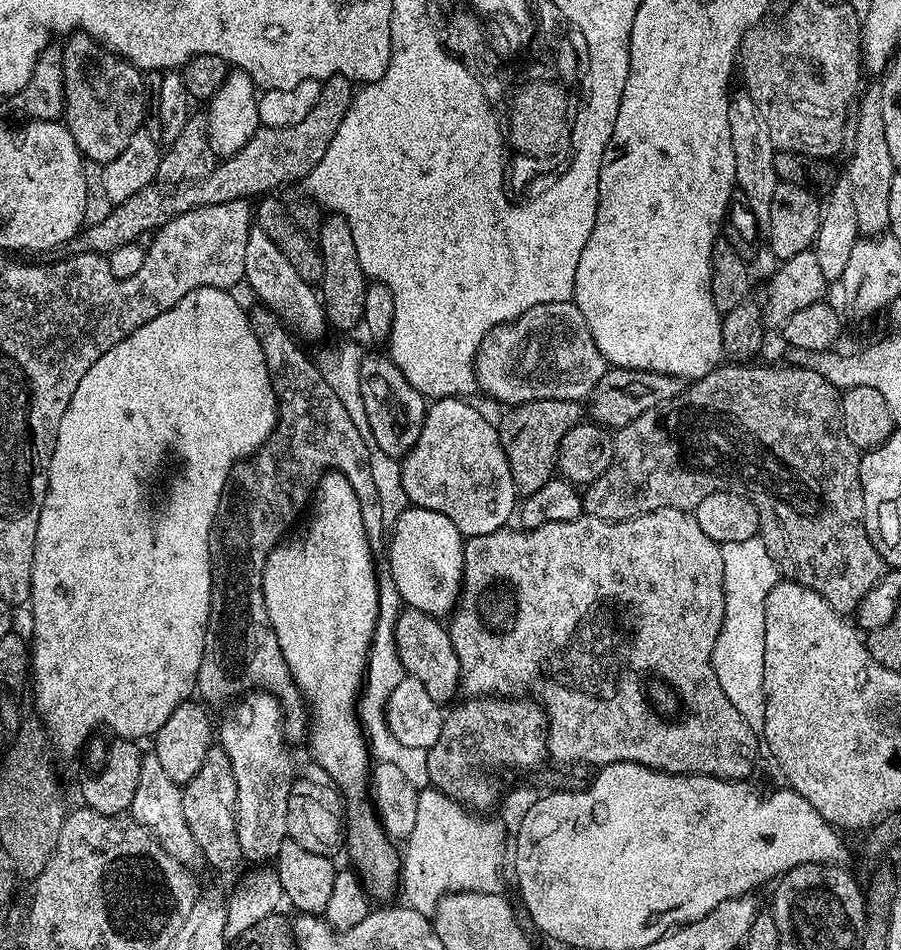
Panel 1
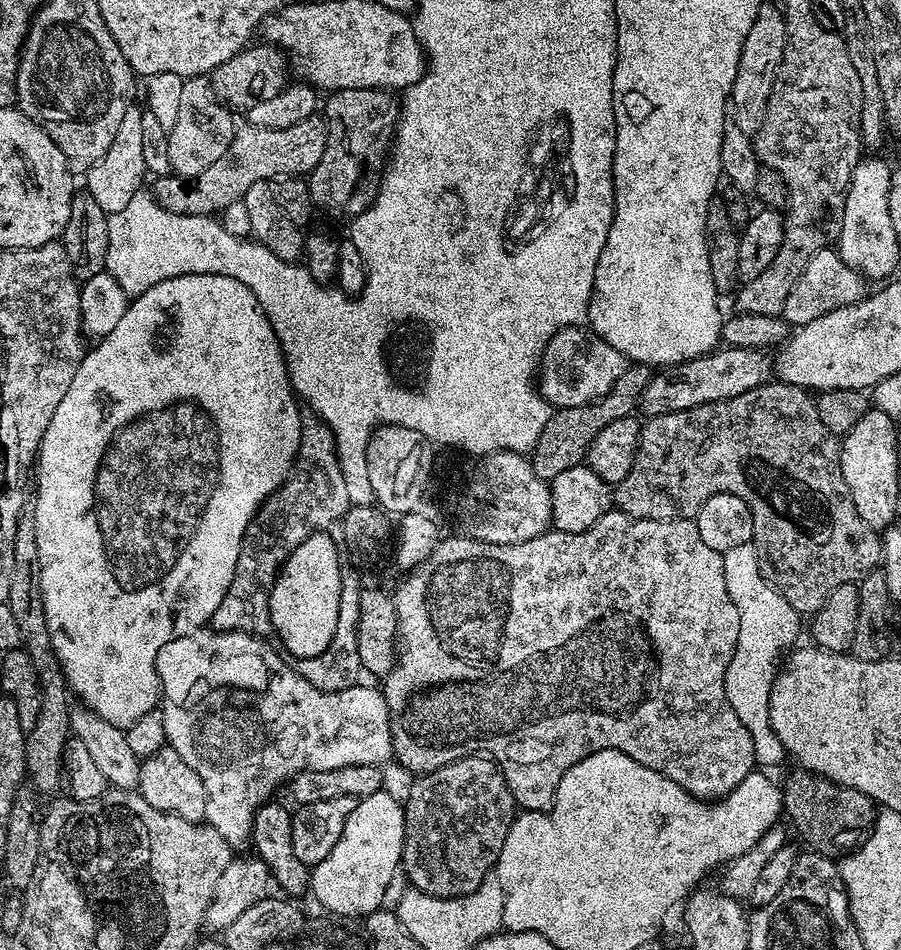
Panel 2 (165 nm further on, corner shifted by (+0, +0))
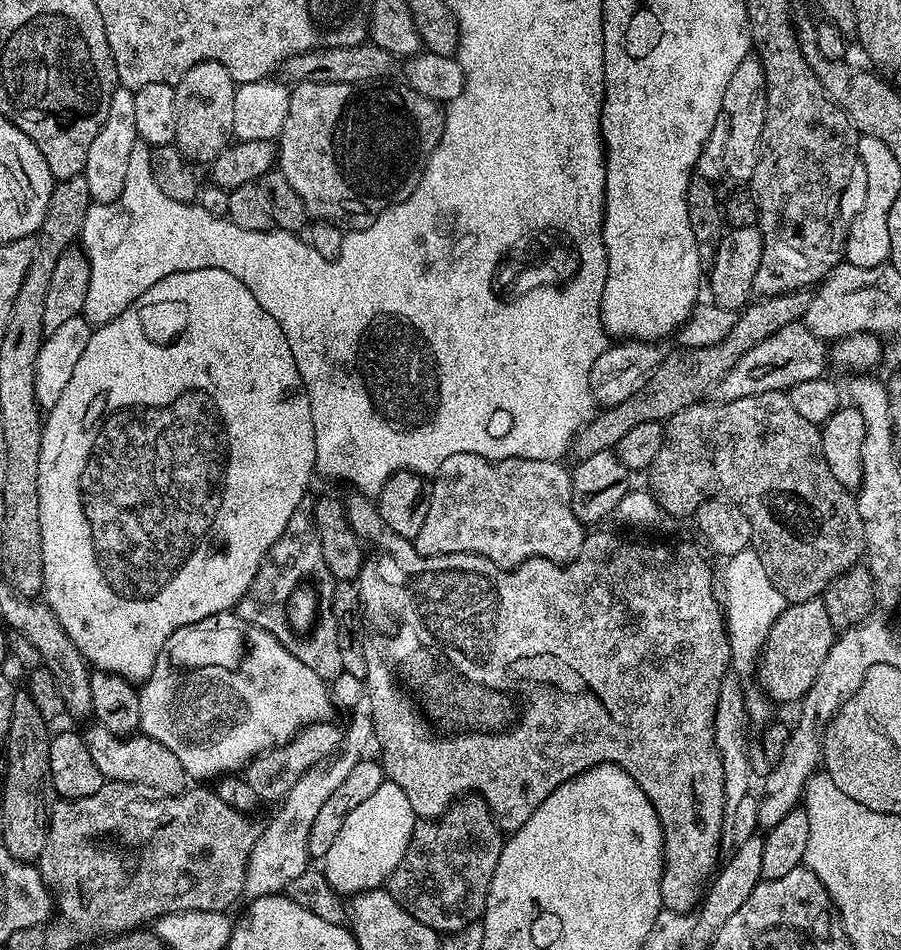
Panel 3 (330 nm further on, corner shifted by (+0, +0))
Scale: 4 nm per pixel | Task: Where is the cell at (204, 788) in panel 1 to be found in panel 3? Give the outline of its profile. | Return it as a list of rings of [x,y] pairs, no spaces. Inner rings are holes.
[[[97,723],[91,727],[89,732],[83,733],[83,738],[90,750],[90,758],[94,758],[98,770],[102,770],[105,781],[139,786],[165,796],[178,796],[189,787],[190,777],[184,772],[182,762],[178,762],[162,742],[143,734],[121,738]]]

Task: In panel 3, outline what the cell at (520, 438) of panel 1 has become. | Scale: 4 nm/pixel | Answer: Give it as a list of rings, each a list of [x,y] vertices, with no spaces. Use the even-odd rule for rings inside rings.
[[[803,291],[753,299],[737,315],[734,330],[730,330],[730,334],[726,334],[718,346],[680,348],[669,356],[667,353],[650,382],[646,382],[638,394],[626,398],[626,402],[618,402],[618,406],[597,411],[592,421],[572,439],[571,455],[576,455],[575,459],[581,461],[590,458],[590,454],[613,451],[633,426],[639,426],[642,422],[667,422],[671,416],[678,414],[678,410],[701,403],[723,378],[726,370],[730,370],[730,366],[734,366],[734,362],[738,362],[738,358],[750,350],[750,346],[758,346],[762,338],[782,330],[782,326],[803,321],[807,305],[808,296]]]

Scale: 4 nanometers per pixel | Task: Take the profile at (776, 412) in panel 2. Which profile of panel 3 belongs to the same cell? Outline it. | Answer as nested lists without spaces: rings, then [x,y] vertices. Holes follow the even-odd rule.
[[[787,391],[767,392],[750,398],[738,398],[734,402],[726,402],[725,404],[701,402],[691,404],[686,410],[678,410],[678,414],[671,416],[664,424],[662,450],[658,450],[658,458],[654,458],[652,467],[647,469],[647,476],[649,484],[647,484],[647,487],[667,515],[669,512],[672,516],[691,517],[699,504],[707,500],[728,500],[734,506],[738,506],[738,510],[742,510],[742,514],[746,514],[746,518],[750,518],[750,526],[752,527],[751,547],[760,556],[770,582],[784,595],[788,602],[797,604],[803,600],[817,599],[824,593],[826,586],[830,582],[834,582],[834,578],[838,578],[846,570],[853,568],[855,564],[861,563],[862,557],[865,555],[863,522],[858,514],[856,497],[849,489],[842,486],[842,482],[838,482],[838,478],[834,478],[834,474],[830,474],[830,466],[826,466],[826,458],[822,454],[820,428],[815,424],[806,422],[806,418],[802,418],[802,414],[798,414],[798,410],[794,410],[794,406],[790,406]]]

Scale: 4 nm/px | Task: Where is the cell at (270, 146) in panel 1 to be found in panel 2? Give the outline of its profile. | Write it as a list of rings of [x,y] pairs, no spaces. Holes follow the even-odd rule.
[[[316,114],[282,130],[240,126],[237,127],[226,154],[222,154],[222,158],[218,158],[214,166],[206,166],[206,170],[202,170],[202,174],[197,176],[157,176],[154,180],[156,185],[151,185],[150,191],[160,207],[174,214],[215,217],[230,203],[243,200],[246,190],[250,190],[254,182],[300,178],[310,174],[322,158],[327,137],[325,121]]]

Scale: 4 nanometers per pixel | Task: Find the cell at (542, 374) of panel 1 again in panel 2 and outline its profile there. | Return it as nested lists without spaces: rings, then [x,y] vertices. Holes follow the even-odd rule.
[[[583,327],[563,328],[561,332],[555,332],[548,340],[544,353],[540,355],[540,366],[538,369],[538,387],[540,396],[552,405],[553,409],[557,408],[573,408],[574,406],[582,406],[590,404],[593,400],[599,400],[612,387],[614,382],[618,382],[618,378],[622,378],[622,374],[629,366],[629,359],[623,356],[618,350],[614,350],[614,346],[610,346],[602,337],[593,334],[591,331],[585,330]]]

